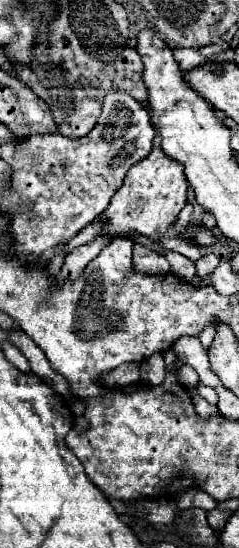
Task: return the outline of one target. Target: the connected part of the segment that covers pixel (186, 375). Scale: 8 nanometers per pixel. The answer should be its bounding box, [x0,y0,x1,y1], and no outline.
[175,366,199,386]

